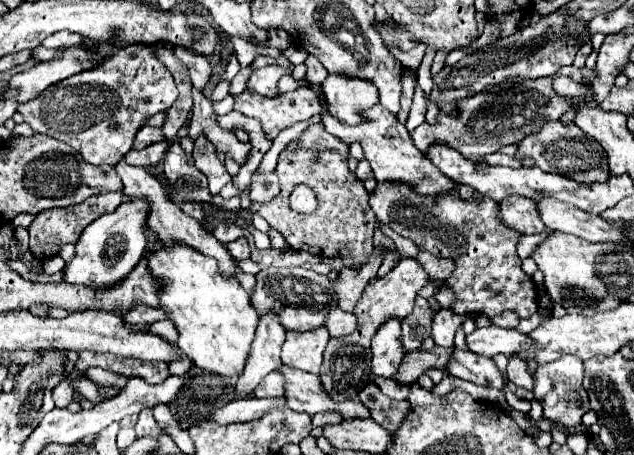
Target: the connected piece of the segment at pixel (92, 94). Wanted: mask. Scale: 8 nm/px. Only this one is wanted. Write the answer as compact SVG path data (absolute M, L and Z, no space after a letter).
M127 44L99 68L79 72L65 82L67 86L49 88L39 100L19 104L19 112L35 132L69 144L95 166L117 164L131 150L139 128L153 114L165 112L179 96L171 72L157 60L149 44Z

